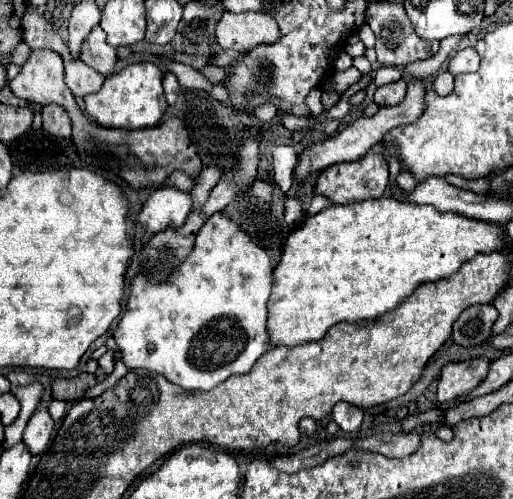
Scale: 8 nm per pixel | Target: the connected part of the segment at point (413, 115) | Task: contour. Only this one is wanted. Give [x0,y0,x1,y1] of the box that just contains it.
[293,78,427,182]

